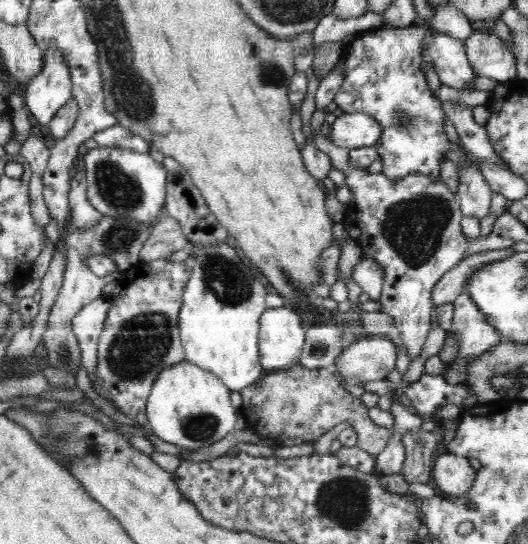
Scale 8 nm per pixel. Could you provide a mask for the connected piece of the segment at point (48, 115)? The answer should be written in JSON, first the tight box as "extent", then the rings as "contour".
{"extent":[24,48,73,127],"contour":[[[49,48],[43,54],[43,70],[30,80],[24,104],[43,127],[47,127],[59,108],[73,98],[72,80],[62,52]]]}

